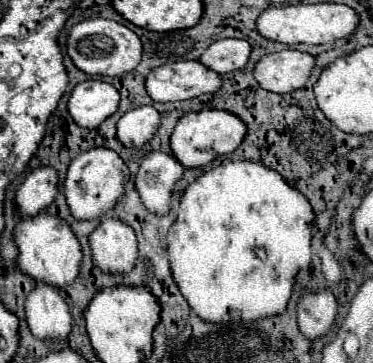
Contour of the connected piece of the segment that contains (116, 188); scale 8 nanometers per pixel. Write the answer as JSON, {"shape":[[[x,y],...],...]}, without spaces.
{"shape":[[[94,147],[74,157],[68,165],[66,181],[64,181],[64,195],[72,215],[76,219],[96,219],[108,209],[112,209],[122,197],[122,189],[128,177],[130,177],[128,165],[112,149]]]}

